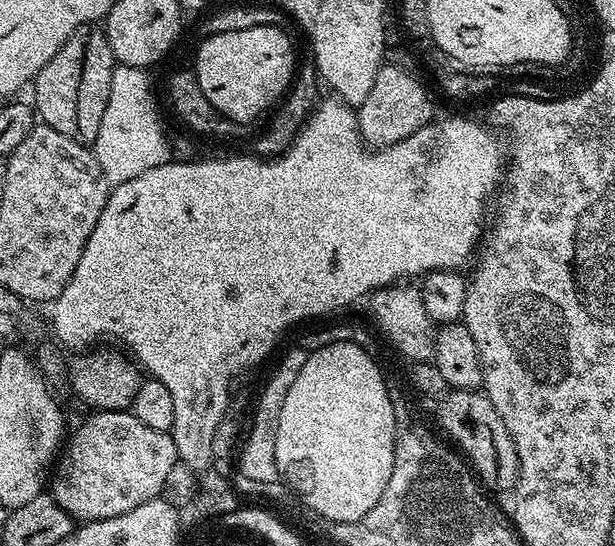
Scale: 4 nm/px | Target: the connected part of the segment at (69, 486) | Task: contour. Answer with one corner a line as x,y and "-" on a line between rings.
98,410
90,415
74,434
72,431
68,435
51,474
51,496
59,508
82,523
126,514
131,508
139,508
139,504
158,497
164,491
172,466
179,460
172,433
146,428
129,410

